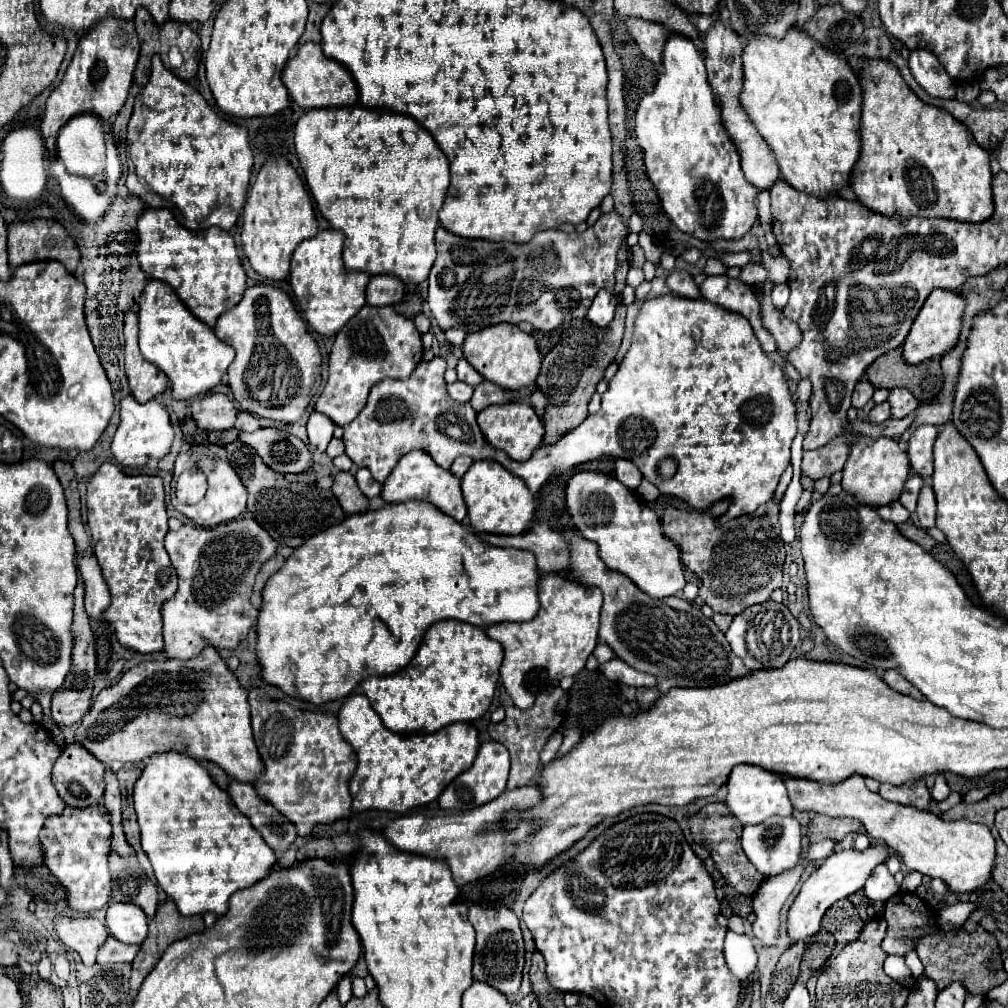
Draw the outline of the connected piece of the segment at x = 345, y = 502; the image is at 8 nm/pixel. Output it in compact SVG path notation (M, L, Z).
M339 471L333 479L333 495L341 503L343 511L347 515L353 513L363 513L369 507L369 499L359 491L355 477L349 471Z

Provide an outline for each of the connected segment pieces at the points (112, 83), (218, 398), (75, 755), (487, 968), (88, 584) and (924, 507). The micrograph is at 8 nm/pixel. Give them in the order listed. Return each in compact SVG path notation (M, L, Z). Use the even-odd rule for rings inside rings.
M103 19L97 23L83 39L79 39L79 47L73 55L71 65L57 89L47 99L45 115L41 121L41 137L49 151L49 157L55 157L55 141L61 127L81 113L93 113L103 121L113 121L115 115L125 105L133 83L133 71L139 57L139 41L135 33L133 21L119 19Z
M213 393L203 399L193 399L191 413L193 413L193 419L197 421L199 429L223 431L223 429L231 429L235 425L239 411L227 395Z
M67 745L53 767L53 785L69 807L101 805L105 793L105 767L81 745Z
M473 905L469 909L469 921L477 931L477 945L475 945L475 957L473 957L473 979L487 983L505 995L517 993L519 983L521 983L521 973L523 973L523 955L525 955L519 919L509 907L485 909L485 907Z
M87 555L79 561L83 579L85 579L85 609L87 615L99 623L105 623L105 609L109 607L109 589L93 555Z
M925 481L921 495L919 495L919 503L917 503L917 517L923 529L931 529L935 527L935 495L931 489L931 483Z

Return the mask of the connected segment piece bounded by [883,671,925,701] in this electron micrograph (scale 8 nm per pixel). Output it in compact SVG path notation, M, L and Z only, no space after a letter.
M885 671L885 683L891 687L891 689L895 689L895 691L899 691L899 693L905 693L905 695L909 695L909 697L913 697L913 699L919 699L919 701L923 701L925 697L921 695L921 691L917 691L907 679L903 679L897 671Z

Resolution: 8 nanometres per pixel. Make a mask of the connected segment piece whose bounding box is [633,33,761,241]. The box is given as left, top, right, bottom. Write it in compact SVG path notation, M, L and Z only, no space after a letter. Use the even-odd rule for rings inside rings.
M671 33L667 37L663 47L663 69L659 73L657 85L653 87L651 93L639 99L633 119L635 119L633 133L643 151L645 171L651 183L655 185L665 215L679 231L689 233L701 241L711 241L711 239L737 241L751 231L753 223L757 221L757 197L761 189L753 187L741 171L739 149L735 147L723 125L721 105L707 81L703 53L695 47L691 39L685 39L685 35L677 33Z

